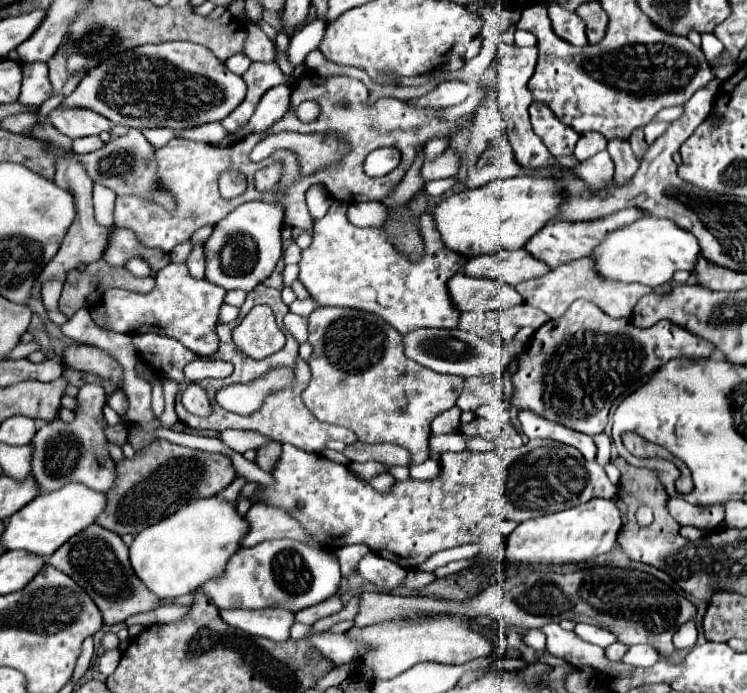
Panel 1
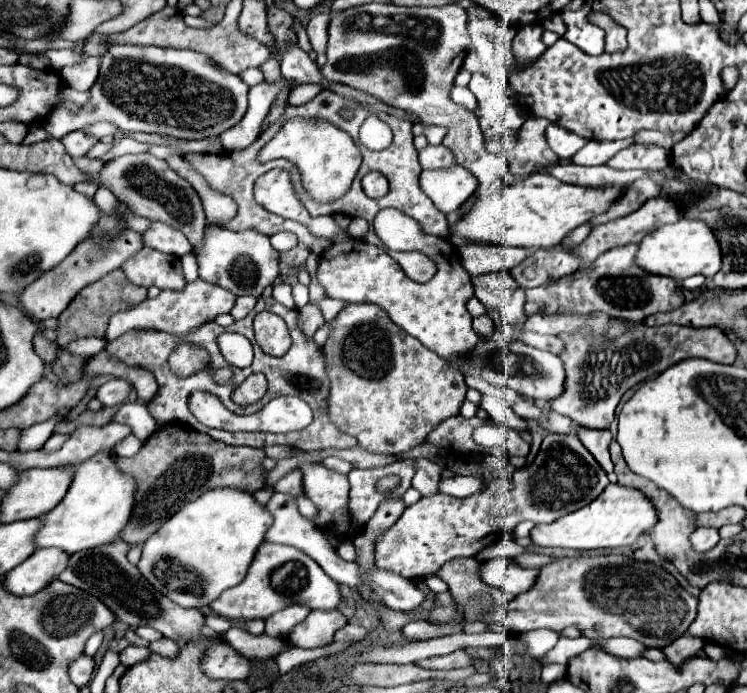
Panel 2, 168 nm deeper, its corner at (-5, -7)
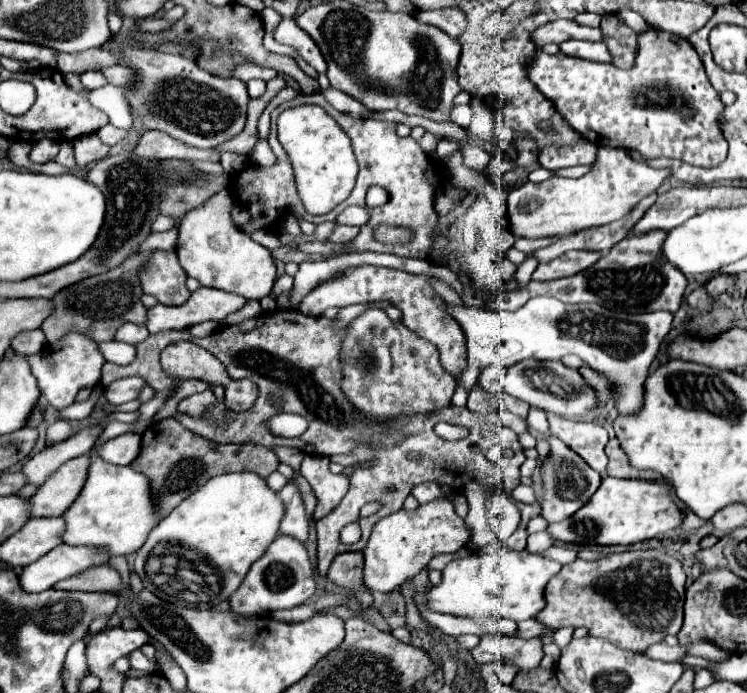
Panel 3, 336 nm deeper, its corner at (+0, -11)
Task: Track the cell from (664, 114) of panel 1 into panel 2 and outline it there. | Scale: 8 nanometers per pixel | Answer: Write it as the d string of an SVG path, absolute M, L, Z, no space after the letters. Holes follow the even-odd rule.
M633 138L627 140L617 140L617 142L587 142L585 148L581 148L571 162L579 166L597 166L605 164L609 158L613 158L619 150L629 148L633 144Z

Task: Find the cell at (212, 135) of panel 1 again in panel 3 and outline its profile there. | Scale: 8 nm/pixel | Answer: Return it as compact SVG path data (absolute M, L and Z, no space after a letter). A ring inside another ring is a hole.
M106 124L106 126L100 128L96 134L100 136L100 140L102 140L104 144L116 146L118 142L122 142L122 140L128 136L128 130L122 130L122 128L116 128L116 126L112 126L112 124Z

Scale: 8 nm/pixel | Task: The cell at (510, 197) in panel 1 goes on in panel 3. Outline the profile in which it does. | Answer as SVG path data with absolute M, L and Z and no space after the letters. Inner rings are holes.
M598 148L594 170L582 178L550 178L534 184L524 182L522 186L508 192L508 230L514 238L554 238L574 234L584 228L602 226L620 220L630 214L632 206L638 204L650 192L668 178L668 170L654 170L642 160L632 160L622 148Z

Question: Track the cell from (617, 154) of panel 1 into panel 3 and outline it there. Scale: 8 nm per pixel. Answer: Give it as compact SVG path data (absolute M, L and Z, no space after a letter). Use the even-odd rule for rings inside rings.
M650 194L650 196L646 196L646 200L642 200L638 206L634 206L634 212L630 212L630 216L626 216L614 224L604 224L602 228L586 228L582 232L564 236L560 240L556 240L552 246L542 248L534 254L538 256L540 262L548 262L552 258L562 256L568 250L608 252L616 242L626 238L626 232L630 232L630 228L636 224L636 220L640 220L642 214L654 204L654 200L656 200L656 194Z

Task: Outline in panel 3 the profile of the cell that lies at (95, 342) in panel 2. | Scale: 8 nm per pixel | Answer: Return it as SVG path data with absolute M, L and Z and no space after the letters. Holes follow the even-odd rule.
M100 342L98 350L102 350L102 356L108 362L116 362L116 364L130 364L136 356L134 346L124 344L124 342Z

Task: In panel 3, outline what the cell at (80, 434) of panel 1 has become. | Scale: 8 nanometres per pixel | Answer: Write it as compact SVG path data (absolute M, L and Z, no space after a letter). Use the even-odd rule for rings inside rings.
M120 378L116 382L110 382L110 386L104 386L104 398L110 404L124 404L136 400L142 386L144 386L142 378Z

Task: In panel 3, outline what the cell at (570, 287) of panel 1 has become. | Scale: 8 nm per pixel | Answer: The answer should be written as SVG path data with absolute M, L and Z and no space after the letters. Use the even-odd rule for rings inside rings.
M658 230L620 240L608 254L602 256L602 260L598 260L598 264L594 264L594 268L578 272L578 276L550 282L530 282L526 288L518 292L516 290L504 292L498 300L492 302L492 308L518 310L534 296L554 296L562 302L594 302L614 312L630 312L630 314L658 312L658 310L676 312L682 304L686 276L660 256L660 246L664 238L666 232Z

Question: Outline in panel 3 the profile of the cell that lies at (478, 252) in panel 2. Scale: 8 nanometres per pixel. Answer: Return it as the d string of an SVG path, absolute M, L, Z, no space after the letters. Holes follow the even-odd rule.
M542 238L542 240L516 240L516 248L526 252L526 254L532 254L534 250L538 248L544 248L544 246L550 246L556 238Z

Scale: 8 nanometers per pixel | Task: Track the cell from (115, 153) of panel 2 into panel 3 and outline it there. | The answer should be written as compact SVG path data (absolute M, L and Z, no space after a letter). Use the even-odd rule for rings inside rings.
M160 130L144 132L142 138L138 140L136 148L134 148L134 154L142 156L146 160L170 160L170 158L186 158L186 160L210 158L210 160L218 160L218 156L208 156L210 152L202 152L198 148L186 146L186 144L174 140L172 136L168 136L166 132L160 132Z

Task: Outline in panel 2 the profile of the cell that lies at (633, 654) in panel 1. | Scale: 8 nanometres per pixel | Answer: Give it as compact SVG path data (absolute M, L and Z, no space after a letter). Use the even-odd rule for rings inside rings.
M683 634L681 638L677 638L673 644L667 644L663 648L663 652L667 654L667 660L673 664L681 664L687 658L697 656L705 646L705 640L701 638L693 638L689 634Z

